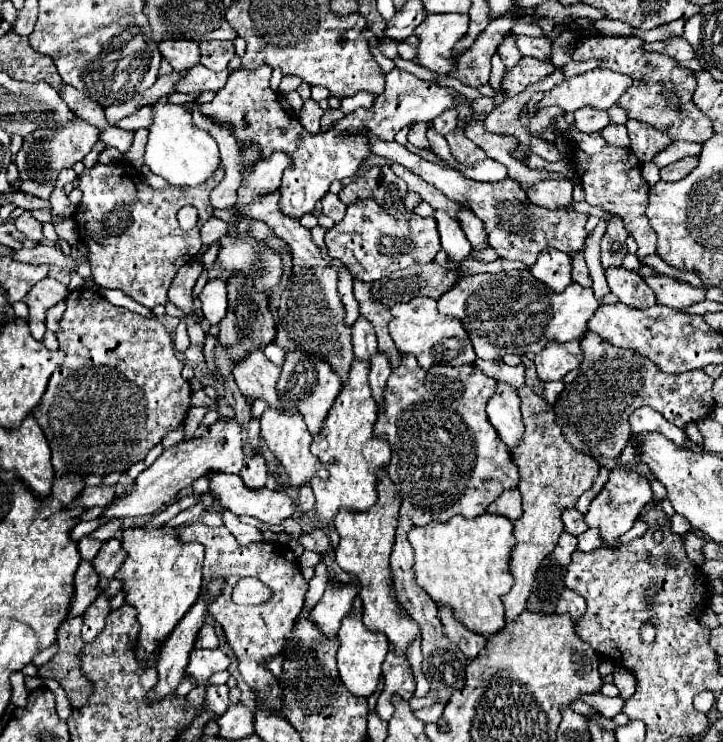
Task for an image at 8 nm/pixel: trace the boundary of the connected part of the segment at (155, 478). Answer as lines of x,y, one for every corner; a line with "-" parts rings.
233,418
217,420
209,426
209,430
193,438
189,442
179,442
173,448
165,450
151,468
143,470
133,486
133,492
125,496
113,498
113,502
103,510
99,520
125,520
125,518
139,518
139,516
151,516
153,512
161,510
163,504
167,504
181,488
191,486
193,480
205,476
207,472
229,472
239,474
243,468
243,450
241,450
241,428

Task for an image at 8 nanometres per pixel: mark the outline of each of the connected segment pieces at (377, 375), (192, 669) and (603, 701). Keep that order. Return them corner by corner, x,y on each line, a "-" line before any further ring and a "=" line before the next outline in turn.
377,354
373,356
371,360
371,370
369,370
369,388
371,388
371,394
373,394
373,400
381,406
383,404
383,394
385,394
385,382
391,374
391,368
389,368
389,362
387,362
387,356
385,354
=
191,650
189,664
185,668
185,674
197,682
197,686
207,686
209,678
229,668
229,658
221,650
=
597,692
597,696
595,696
595,694
583,696
583,700
585,700
587,704
591,704
593,708
597,708
603,716
609,716
609,718
613,718
613,716
617,716
619,712
622,712
623,704
625,704
625,700
623,700
621,696
617,696
617,698
607,698
607,696
603,696
601,692

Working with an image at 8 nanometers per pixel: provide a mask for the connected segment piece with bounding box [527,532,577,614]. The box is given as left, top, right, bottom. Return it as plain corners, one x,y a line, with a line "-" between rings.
563,532
555,550
541,562
541,568
537,570
533,592
527,600
527,612
541,612
541,614
553,614
557,596
561,594
561,588
565,588
565,568
569,566
571,554
577,548
577,538

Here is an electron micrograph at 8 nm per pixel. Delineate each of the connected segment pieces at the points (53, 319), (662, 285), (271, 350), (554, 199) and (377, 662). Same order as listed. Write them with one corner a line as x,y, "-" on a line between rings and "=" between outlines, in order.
61,302
61,304
55,304
53,308
49,308
49,310
47,310
47,330
55,332
55,334
61,330
59,322
61,322
61,316
63,316
63,312
65,312
65,302
=
653,276
645,282
653,288
659,304
675,306
677,310
687,310
689,306
705,300
705,290
693,288
687,282
675,282
667,276
=
273,342
273,344
269,344
265,350
265,356
273,362
273,364
277,364
277,366
283,366
283,360
285,360
285,352
=
545,180
539,182
531,188
523,186
523,190
527,192
529,200
533,200
533,204
543,206
543,208
563,208
569,206
571,200
571,192
573,192
573,182
571,180
=
347,614
341,620
341,628
337,634
339,650
337,650
337,670
343,686
353,694
361,698
369,698
375,694
383,670
383,660
387,656
389,642
381,632
369,632
365,630
361,622
361,614

